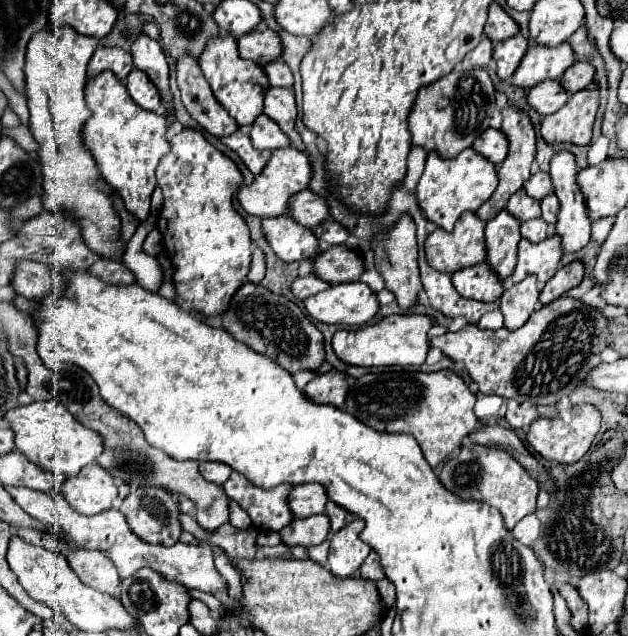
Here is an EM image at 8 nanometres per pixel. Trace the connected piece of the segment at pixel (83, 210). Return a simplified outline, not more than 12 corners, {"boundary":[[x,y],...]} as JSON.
{"boundary":[[73,27],[27,45],[31,133],[43,209],[65,209],[85,243],[119,259],[121,221],[81,143],[99,39]]}

